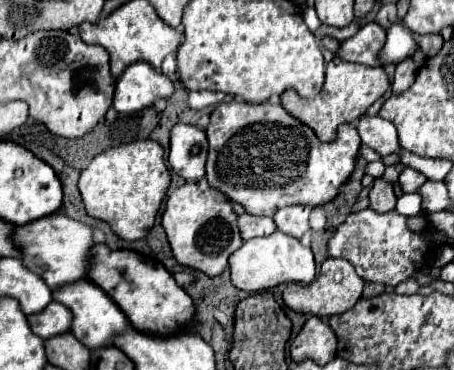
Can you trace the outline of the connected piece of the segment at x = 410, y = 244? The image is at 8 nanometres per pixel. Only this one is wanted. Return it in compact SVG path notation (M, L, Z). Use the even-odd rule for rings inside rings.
M366 208L350 214L328 240L328 258L344 258L352 262L360 278L366 282L382 282L396 288L400 282L412 278L418 270L430 266L438 250L436 228L426 224L422 230L410 230L408 220L408 216L402 216L396 210L380 214L372 208Z

